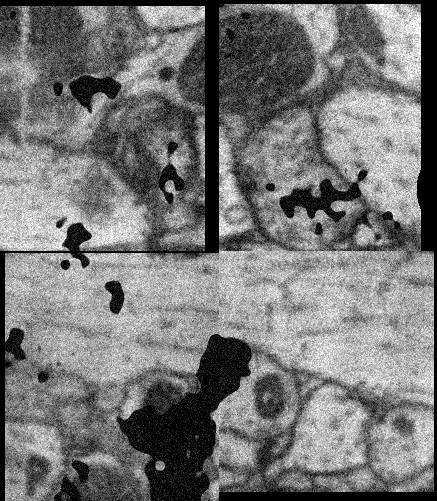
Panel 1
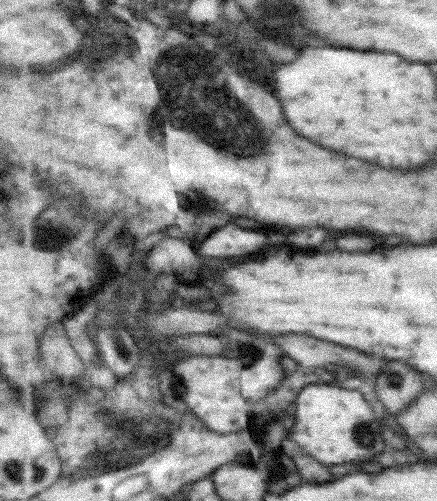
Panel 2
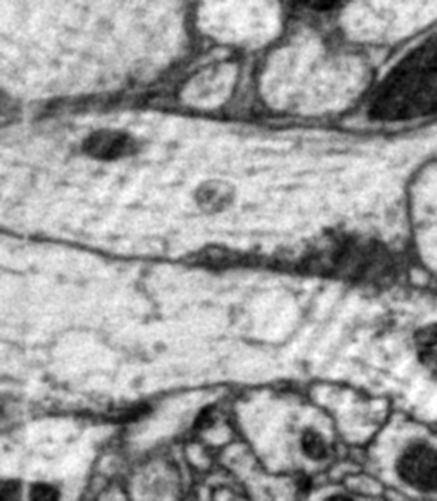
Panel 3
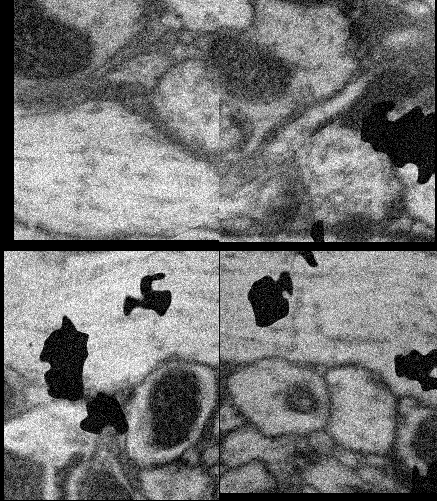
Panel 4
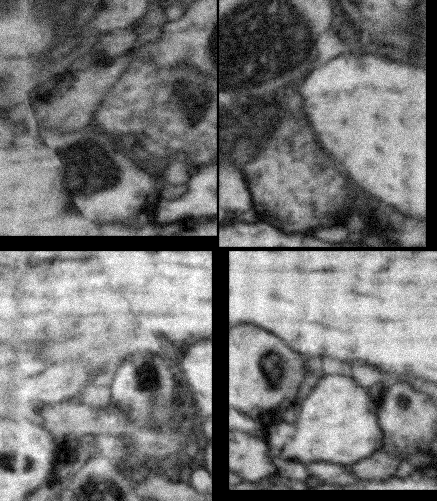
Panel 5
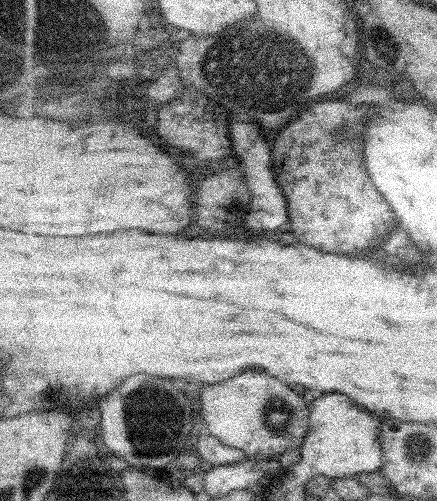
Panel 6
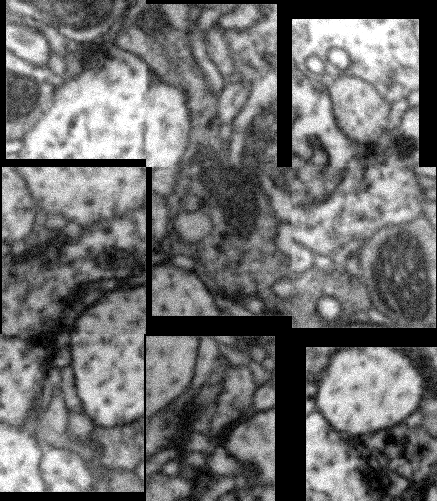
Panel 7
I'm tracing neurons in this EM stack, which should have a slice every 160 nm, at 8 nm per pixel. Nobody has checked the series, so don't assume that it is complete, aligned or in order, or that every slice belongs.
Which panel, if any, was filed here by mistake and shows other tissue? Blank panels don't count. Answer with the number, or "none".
7

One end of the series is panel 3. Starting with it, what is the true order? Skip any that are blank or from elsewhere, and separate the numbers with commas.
3, 4, 6, 1, 5, 2

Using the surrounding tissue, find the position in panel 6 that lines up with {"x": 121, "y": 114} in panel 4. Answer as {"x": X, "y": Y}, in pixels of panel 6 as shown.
{"x": 128, "y": 112}

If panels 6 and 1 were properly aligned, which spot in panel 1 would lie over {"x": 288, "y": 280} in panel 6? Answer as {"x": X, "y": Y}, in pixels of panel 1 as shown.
{"x": 283, "y": 269}

